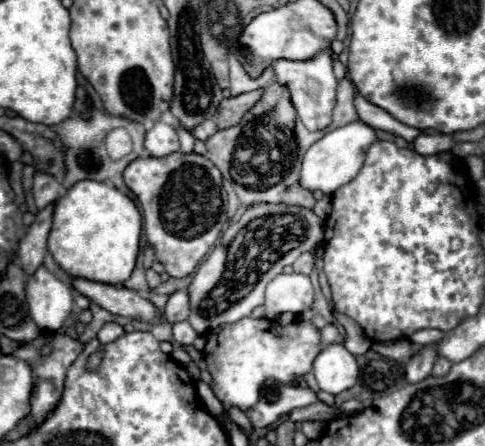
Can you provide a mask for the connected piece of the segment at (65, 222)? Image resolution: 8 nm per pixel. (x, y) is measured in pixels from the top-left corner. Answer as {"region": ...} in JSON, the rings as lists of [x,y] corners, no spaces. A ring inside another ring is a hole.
{"region":[[[81,180],[55,204],[49,252],[71,276],[103,284],[123,284],[137,262],[141,226],[143,218],[127,194],[105,182]]]}

